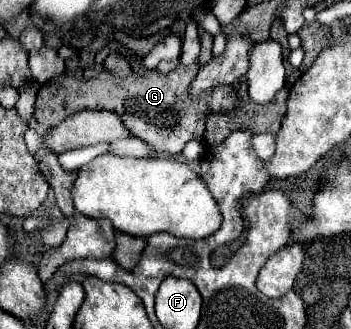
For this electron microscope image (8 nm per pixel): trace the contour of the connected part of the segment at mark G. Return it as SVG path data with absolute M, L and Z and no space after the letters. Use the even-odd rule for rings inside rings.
M195 61L193 65L177 65L171 73L161 75L157 71L141 69L139 73L131 73L129 77L117 77L111 71L103 71L97 77L85 81L77 79L73 73L63 73L41 85L35 101L35 119L41 127L55 127L59 121L67 119L75 111L81 109L107 109L121 117L125 129L153 147L157 153L179 155L183 147L191 139L203 139L205 135L205 119L207 113L225 113L239 105L239 95L233 85L215 87L211 93L199 95L199 99L189 97L189 87L199 73L201 65Z

